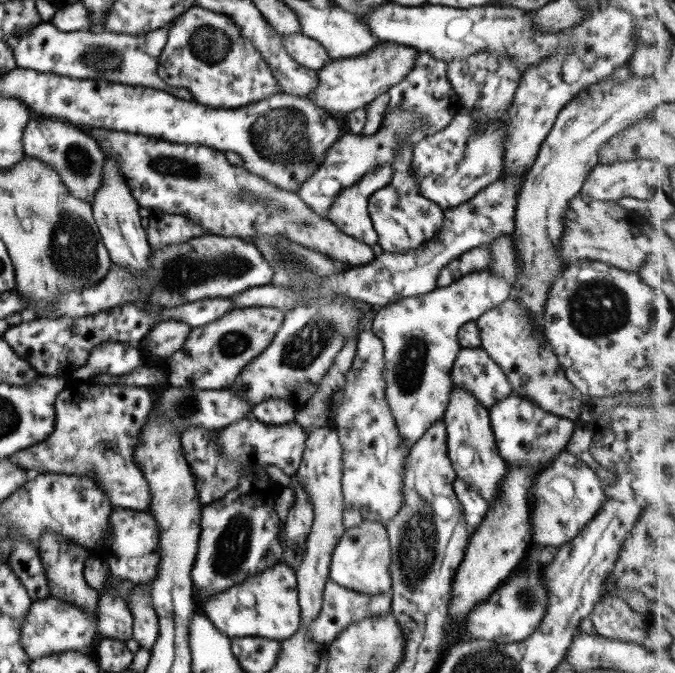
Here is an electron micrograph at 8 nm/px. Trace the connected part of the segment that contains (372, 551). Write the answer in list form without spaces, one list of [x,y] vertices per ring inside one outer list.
[[[364,521],[354,526],[347,525],[345,533],[332,552],[329,578],[336,584],[356,592],[370,595],[374,595],[375,592],[378,594],[391,592],[390,560],[388,532],[382,523]]]

